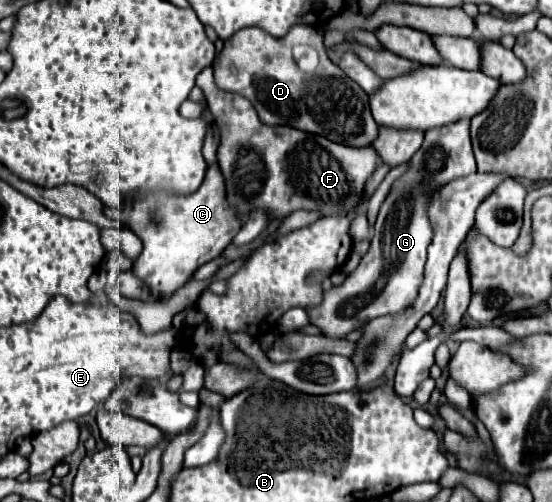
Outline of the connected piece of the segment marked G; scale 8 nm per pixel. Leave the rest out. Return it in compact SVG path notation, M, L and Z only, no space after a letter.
M464 119L426 131L422 147L408 161L406 173L394 181L380 207L368 253L342 285L324 291L320 307L308 309L312 325L318 325L326 337L344 337L346 333L362 327L368 319L408 307L418 295L426 249L434 237L428 217L432 195L442 189L444 183L472 173L476 173L476 161L470 145L470 121Z

